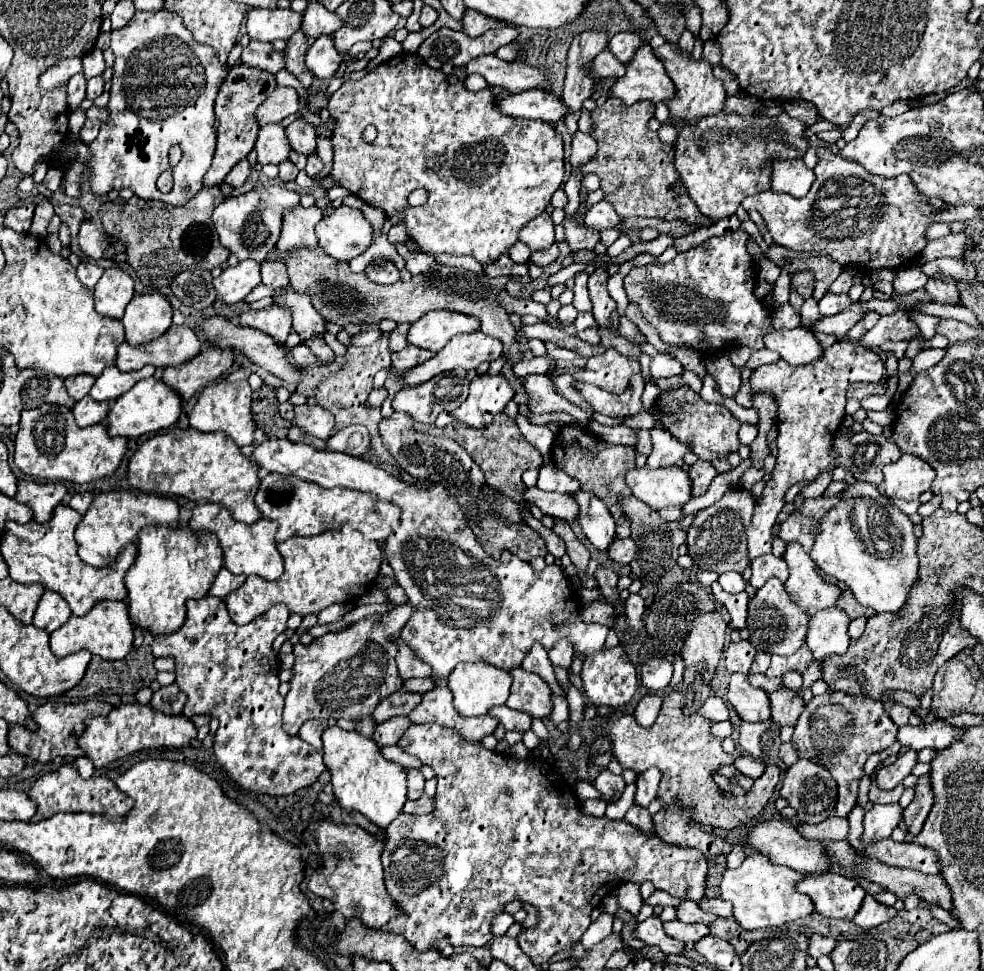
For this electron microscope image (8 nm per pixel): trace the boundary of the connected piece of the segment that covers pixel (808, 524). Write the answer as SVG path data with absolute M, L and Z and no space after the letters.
M796 512L786 520L782 522L782 528L780 528L780 538L790 544L790 542L798 542L806 552L812 550L812 544L814 544L814 536L818 532L818 524L806 516L798 516Z

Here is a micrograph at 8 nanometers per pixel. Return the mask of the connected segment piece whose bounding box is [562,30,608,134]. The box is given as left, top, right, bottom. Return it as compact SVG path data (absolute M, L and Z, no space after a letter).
M598 30L584 32L574 38L568 50L568 72L566 72L562 102L566 102L566 106L574 112L570 120L564 120L570 134L578 130L582 102L594 94L596 84L600 82L600 78L594 78L590 74L590 62L606 48L606 40L608 40L606 32L598 32Z

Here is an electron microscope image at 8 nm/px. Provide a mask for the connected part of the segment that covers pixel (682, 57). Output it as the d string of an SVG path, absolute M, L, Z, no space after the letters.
M666 42L660 48L656 48L654 52L666 62L668 76L676 84L676 98L666 100L666 104L670 108L670 114L674 116L676 122L682 122L682 120L694 122L694 120L700 120L702 116L712 116L714 112L722 110L724 98L726 98L724 86L722 86L720 80L716 80L712 76L712 66L704 58L694 60L692 54L682 52L680 48L676 48L676 44L670 44L670 42Z

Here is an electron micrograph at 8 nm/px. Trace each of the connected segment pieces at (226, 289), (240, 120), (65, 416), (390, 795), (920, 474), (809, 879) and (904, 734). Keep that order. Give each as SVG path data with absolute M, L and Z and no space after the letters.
M252 260L238 262L236 266L226 266L218 278L214 278L214 288L226 304L236 304L246 298L246 294L260 284L260 264Z
M236 64L230 66L222 86L218 90L216 102L214 102L214 114L220 122L218 132L216 132L216 152L210 170L206 172L204 184L222 184L230 168L248 156L248 152L254 148L256 134L258 134L258 122L256 122L256 108L270 96L276 88L274 76L270 72L262 72L260 68L246 66L246 64Z
M42 404L32 410L22 410L20 430L14 444L14 464L24 474L50 482L70 480L76 484L86 484L110 476L120 466L128 448L128 438L112 438L106 430L106 424L80 428L70 408L58 404Z
M328 726L322 734L324 740L324 764L332 774L332 788L342 808L358 810L368 820L386 828L406 802L406 768L386 760L372 738L360 732L346 732L338 726Z
M902 454L896 462L884 468L882 490L888 498L918 500L918 496L930 490L936 472L934 468L914 454Z
M828 872L826 876L804 876L798 884L798 892L812 898L816 912L836 920L852 920L866 896L852 878L836 872Z
M934 720L920 726L900 726L896 740L910 748L910 750L922 750L922 748L934 748L942 750L948 748L958 736L962 736L962 730L956 726L950 726L942 720Z

